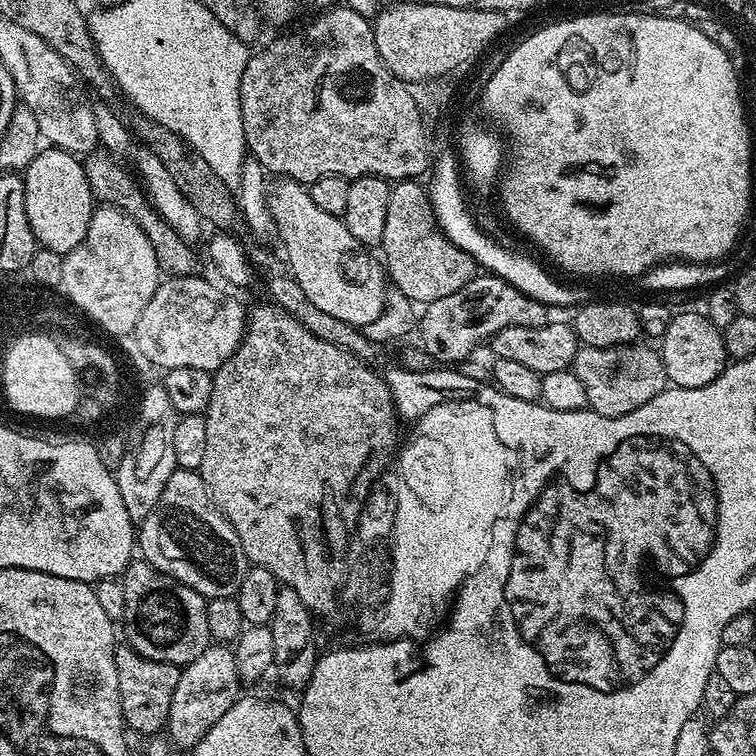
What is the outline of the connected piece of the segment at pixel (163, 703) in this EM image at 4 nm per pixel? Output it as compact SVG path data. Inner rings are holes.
M127 642L121 643L114 654L114 666L118 666L118 694L122 702L122 714L125 725L142 735L152 738L156 732L165 727L170 714L170 702L174 698L174 690L178 686L180 668L175 664L154 662L150 658L142 658Z

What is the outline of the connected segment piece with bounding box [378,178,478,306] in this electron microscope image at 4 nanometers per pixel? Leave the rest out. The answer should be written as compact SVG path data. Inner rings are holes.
M419 179L398 180L391 185L390 202L386 205L386 227L378 245L384 251L382 264L391 287L413 305L426 306L454 294L478 275L478 265L466 250L458 250L440 229L428 189Z

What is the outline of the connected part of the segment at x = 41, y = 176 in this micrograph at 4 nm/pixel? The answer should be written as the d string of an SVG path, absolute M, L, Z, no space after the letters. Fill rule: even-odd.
M45 147L22 173L26 218L40 248L67 254L86 238L94 211L94 197L83 163L73 153Z

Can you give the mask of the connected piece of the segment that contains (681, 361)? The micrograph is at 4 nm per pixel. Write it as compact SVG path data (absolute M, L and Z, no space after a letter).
M700 310L677 311L670 326L666 326L666 334L659 341L658 351L669 381L678 388L697 388L714 382L714 378L718 378L730 360L726 354L723 331L715 328Z

